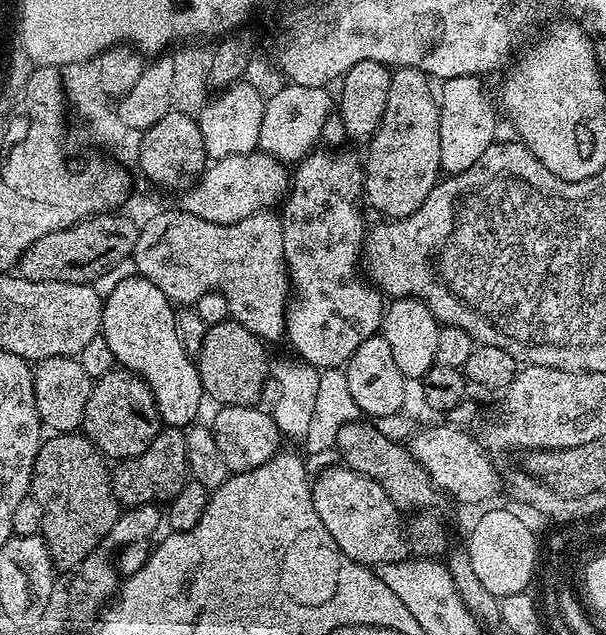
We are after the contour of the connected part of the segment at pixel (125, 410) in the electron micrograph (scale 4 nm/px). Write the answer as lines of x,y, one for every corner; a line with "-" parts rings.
117,367
93,383
90,398
86,398
82,432
103,456
119,462
142,454
161,431
162,421
154,394
138,374

